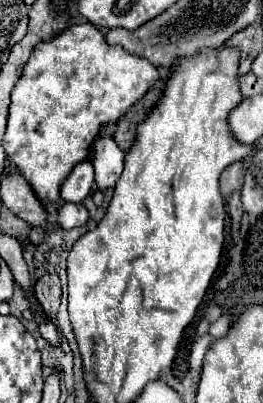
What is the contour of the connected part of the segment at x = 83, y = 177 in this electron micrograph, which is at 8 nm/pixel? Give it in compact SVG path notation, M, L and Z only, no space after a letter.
M89 160L79 162L73 172L67 176L67 180L61 186L61 198L65 202L83 202L93 188L93 166Z

